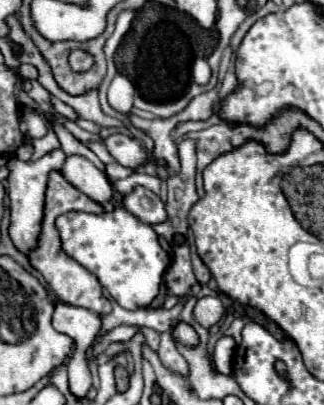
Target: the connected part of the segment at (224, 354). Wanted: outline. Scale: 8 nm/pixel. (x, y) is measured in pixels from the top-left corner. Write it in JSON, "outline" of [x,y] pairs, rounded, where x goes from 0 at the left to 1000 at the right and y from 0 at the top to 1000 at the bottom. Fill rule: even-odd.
{"outline":[[[682,832],[657,862],[657,896],[676,921],[713,926],[719,916],[719,867],[725,867],[725,842],[713,832]]]}

